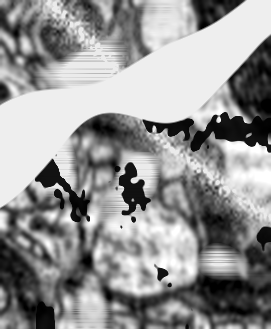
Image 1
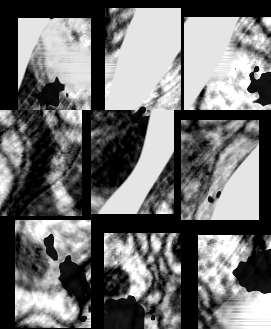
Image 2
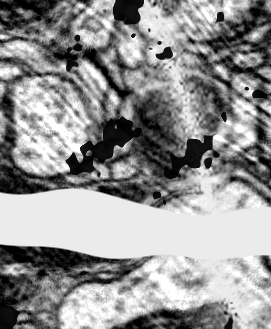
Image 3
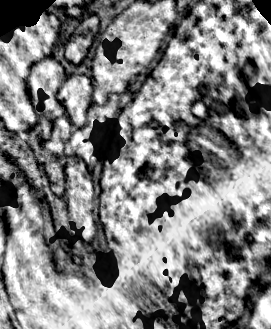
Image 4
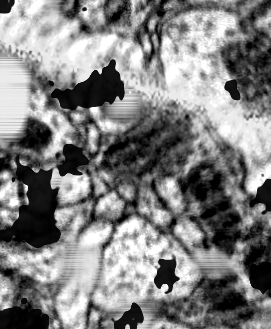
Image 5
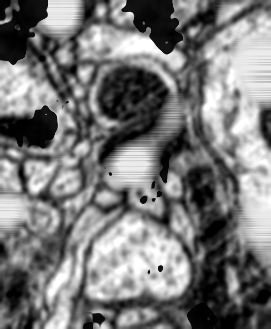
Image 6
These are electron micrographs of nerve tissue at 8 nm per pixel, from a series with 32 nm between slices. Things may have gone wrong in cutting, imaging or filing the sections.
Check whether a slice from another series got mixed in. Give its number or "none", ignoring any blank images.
4

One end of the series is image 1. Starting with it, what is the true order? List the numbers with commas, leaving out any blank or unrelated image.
1, 3, 6, 2, 5

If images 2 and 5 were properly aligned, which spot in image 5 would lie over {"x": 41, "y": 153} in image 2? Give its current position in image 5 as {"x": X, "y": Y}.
{"x": 222, "y": 236}

